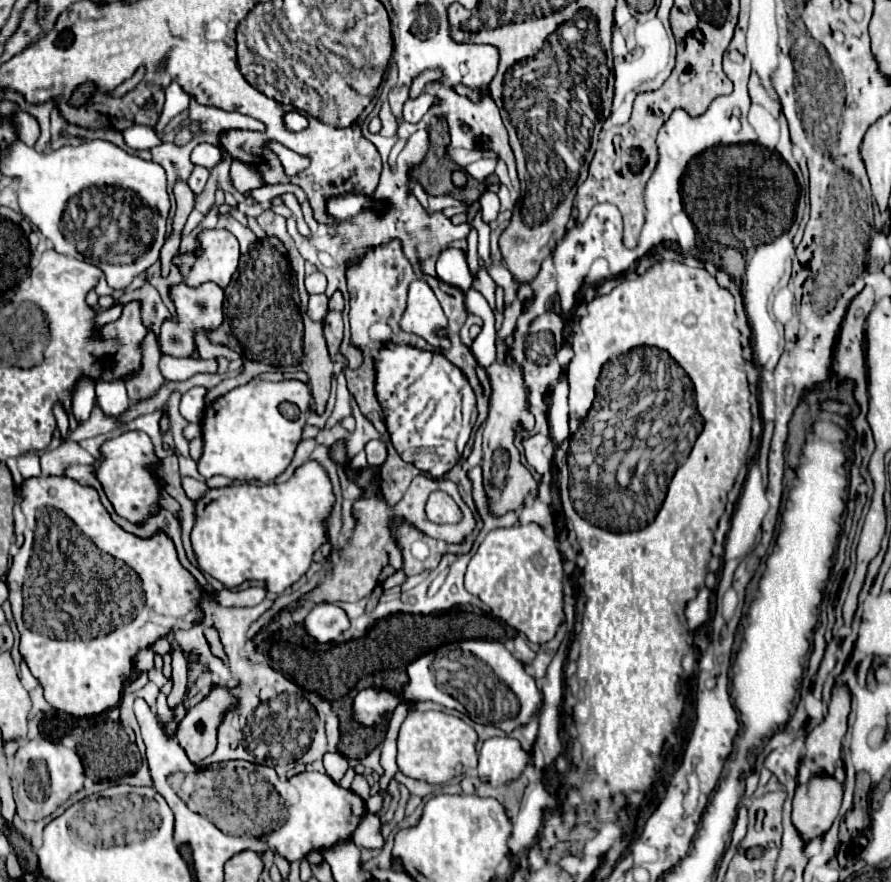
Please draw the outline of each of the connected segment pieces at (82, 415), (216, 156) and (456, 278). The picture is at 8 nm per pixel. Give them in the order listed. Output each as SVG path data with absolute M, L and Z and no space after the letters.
M81 378L81 382L77 382L77 390L73 390L73 414L75 414L75 418L79 422L87 420L93 406L95 406L95 380Z
M197 144L191 152L191 162L195 166L205 166L205 168L213 168L215 164L221 162L221 150L213 144Z
M455 248L443 250L439 256L439 262L437 262L437 278L467 292L467 288L470 288L473 283L467 256Z

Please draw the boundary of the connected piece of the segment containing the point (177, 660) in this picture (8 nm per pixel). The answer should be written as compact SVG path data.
M175 650L173 652L173 692L169 694L169 704L175 706L177 702L181 702L185 688L187 688L187 660L183 656L183 652Z

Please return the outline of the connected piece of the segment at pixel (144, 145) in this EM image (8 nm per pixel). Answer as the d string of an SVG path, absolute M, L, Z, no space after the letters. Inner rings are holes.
M131 126L123 132L123 138L127 142L129 148L135 148L135 150L147 150L147 148L153 148L157 144L161 144L161 140L157 138L155 130L149 128L149 126Z

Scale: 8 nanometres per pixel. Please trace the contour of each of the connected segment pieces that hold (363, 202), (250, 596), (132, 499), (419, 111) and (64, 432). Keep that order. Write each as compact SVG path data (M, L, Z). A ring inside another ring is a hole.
M345 194L345 196L337 196L337 198L327 200L327 212L337 222L343 222L347 218L353 218L365 206L371 206L373 210L381 210L383 208L379 202L375 202L373 198L369 200L363 194Z
M251 586L251 588L239 590L239 592L221 590L215 594L215 600L221 602L223 606L257 606L265 600L265 588Z
M125 432L117 438L105 440L99 448L99 454L101 458L93 464L93 472L115 512L133 524L141 524L147 516L155 516L161 510L161 486L155 478L155 464L159 458L155 456L151 438L145 432Z
M427 90L427 92L423 92L419 98L415 98L415 100L407 100L405 102L405 106L403 106L403 120L405 122L411 122L411 124L417 124L421 118L423 118L423 114L429 110L429 106L435 102L435 94L431 92L431 90Z
M57 402L54 405L53 413L57 421L57 427L60 430L61 439L63 442L66 442L68 438L69 429L68 414L66 413L65 409L63 408L60 402Z

